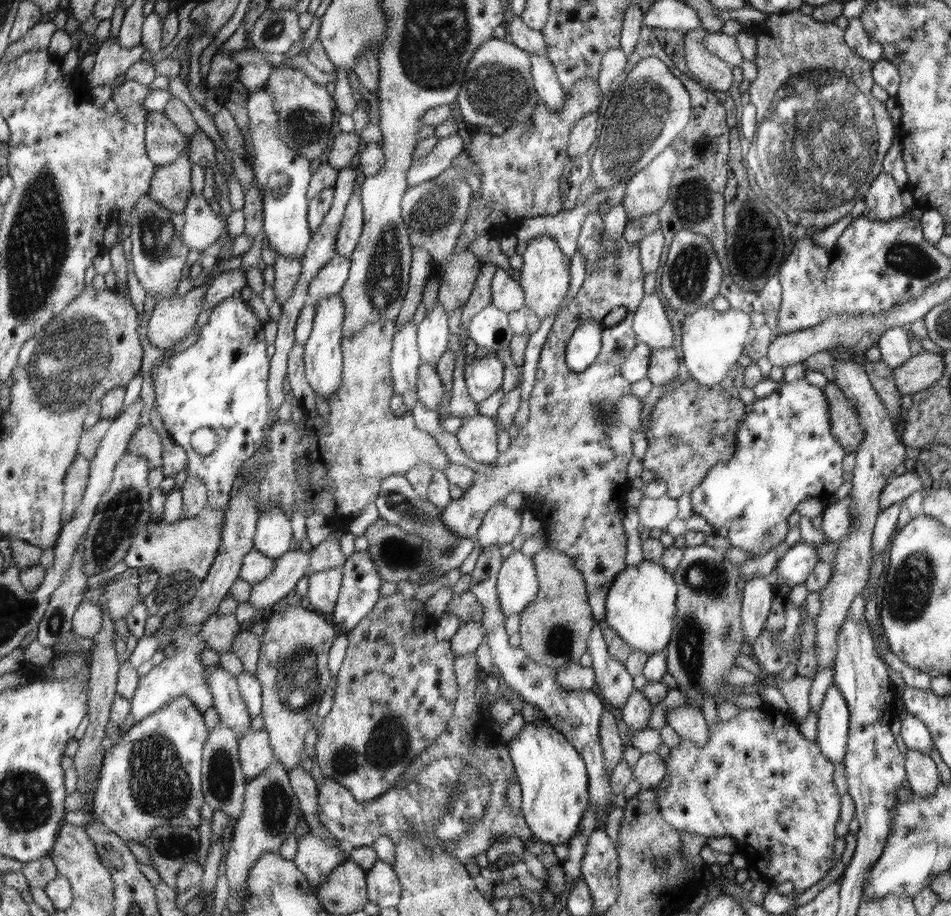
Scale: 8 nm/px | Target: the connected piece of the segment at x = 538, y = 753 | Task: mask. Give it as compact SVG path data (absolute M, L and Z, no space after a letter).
M547 719L526 722L520 734L508 742L508 750L515 766L515 774L521 786L521 812L532 834L546 844L568 844L576 834L582 814L589 805L590 775L579 750L558 732Z

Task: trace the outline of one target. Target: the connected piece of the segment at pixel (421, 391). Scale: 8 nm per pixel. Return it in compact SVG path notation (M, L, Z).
M421 361L418 369L417 393L419 401L428 410L438 414L442 398L444 398L444 383L438 376L436 365Z

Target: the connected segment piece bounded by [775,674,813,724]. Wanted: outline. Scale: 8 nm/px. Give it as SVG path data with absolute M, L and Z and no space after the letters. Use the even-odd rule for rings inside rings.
M798 674L790 680L776 680L775 687L784 695L789 710L795 714L798 724L801 724L811 711L809 694L812 681L813 678Z

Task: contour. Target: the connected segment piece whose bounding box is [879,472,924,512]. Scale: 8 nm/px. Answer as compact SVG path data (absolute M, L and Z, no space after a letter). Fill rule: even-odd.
M914 472L894 476L884 486L879 497L879 506L882 511L887 512L890 507L904 501L914 492L921 492L923 487L922 476L914 474Z

